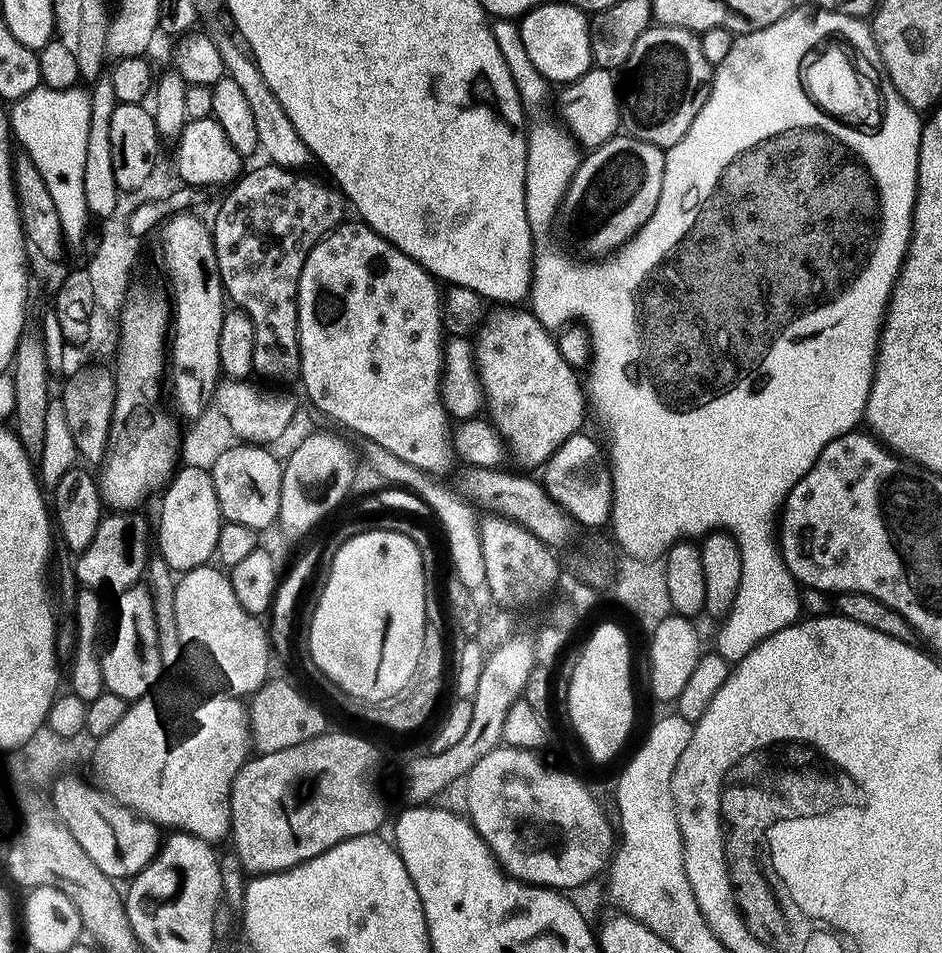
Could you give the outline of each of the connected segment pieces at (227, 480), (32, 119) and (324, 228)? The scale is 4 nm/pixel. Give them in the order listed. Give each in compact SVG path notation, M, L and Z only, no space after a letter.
M237 442L232 448L219 455L210 469L214 482L214 494L218 494L220 515L224 520L239 522L265 530L277 523L279 495L282 493L282 464L267 447L258 444Z
M43 86L34 89L30 94L15 101L10 108L10 132L15 143L20 144L23 151L38 166L38 174L42 174L42 182L46 182L46 190L50 190L50 198L54 202L54 210L58 210L60 230L69 245L76 244L84 236L90 217L86 206L86 190L82 190L82 177L86 166L86 134L90 134L90 102L91 95L83 92L83 87L54 90Z
M263 162L257 168L252 168L243 173L227 189L228 192L224 196L224 201L216 208L216 217L210 220L212 230L212 241L214 242L214 250L218 258L218 270L220 277L224 283L224 290L229 301L232 300L237 309L245 312L250 318L250 322L254 326L254 354L252 355L252 371L258 377L269 380L272 384L296 384L300 379L300 335L298 334L298 282L302 278L302 266L306 266L306 258L310 254L310 250L314 250L314 246L323 236L327 236L338 225L345 223L344 208L346 209L346 197L339 188L331 183L323 184L320 180L315 180L309 173L304 170L294 168L283 168L271 162Z

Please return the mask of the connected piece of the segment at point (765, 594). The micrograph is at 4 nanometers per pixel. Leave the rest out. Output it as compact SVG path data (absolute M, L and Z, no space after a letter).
M793 10L786 14L774 26L766 26L757 32L746 32L737 35L730 46L730 52L720 64L715 65L712 78L712 89L702 106L698 110L698 118L686 130L686 134L672 148L667 149L664 157L664 177L662 178L662 194L658 198L658 206L654 214L642 225L640 231L632 239L626 241L622 247L616 249L615 253L599 262L584 262L588 264L575 264L568 256L560 252L537 251L532 265L532 291L530 293L530 311L532 315L543 322L545 328L557 330L563 324L571 320L581 320L588 327L588 336L592 339L592 365L588 368L588 380L586 376L586 404L596 415L600 428L604 431L603 439L606 441L606 459L612 473L612 519L610 529L616 535L616 540L625 548L624 552L629 557L644 560L654 560L663 557L668 549L674 544L681 543L685 538L703 538L709 532L726 532L733 536L742 558L742 578L740 589L734 598L734 606L728 611L720 633L716 636L714 650L722 659L729 662L740 660L750 650L754 650L756 644L761 644L766 638L770 638L778 630L788 628L791 624L801 619L800 592L795 578L790 570L784 565L784 559L780 556L777 537L774 535L774 521L788 496L788 491L798 483L801 478L814 466L818 454L834 442L842 434L853 431L856 423L864 420L864 407L868 401L868 391L872 385L872 370L876 366L876 353L880 342L880 330L884 323L884 313L888 311L888 300L892 297L892 288L896 285L896 279L900 277L900 266L908 255L908 243L912 237L912 211L916 205L916 179L918 178L918 154L920 153L920 129L922 127L922 116L917 109L910 107L906 101L894 90L890 78L884 69L882 58L878 54L878 46L872 37L871 27L861 17L847 16L841 12L826 12L823 10L807 10L800 12Z

